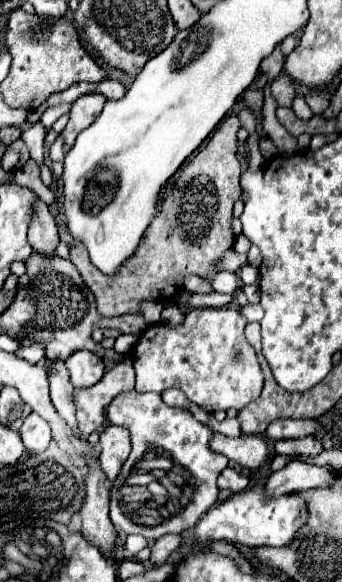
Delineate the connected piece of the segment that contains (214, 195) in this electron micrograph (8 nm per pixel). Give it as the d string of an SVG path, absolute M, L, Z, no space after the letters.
M237 114L217 126L211 140L181 172L173 190L163 198L155 222L145 232L141 246L129 262L119 270L117 276L105 278L91 262L83 244L71 248L71 262L79 270L87 288L95 294L97 310L101 316L141 314L141 304L147 300L171 300L181 288L189 274L207 278L209 282L219 272L223 254L233 246L235 234L231 230L231 208L241 196L239 176L241 164L237 158L237 130L241 122Z

